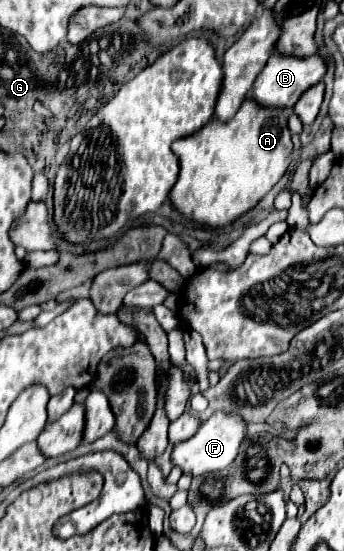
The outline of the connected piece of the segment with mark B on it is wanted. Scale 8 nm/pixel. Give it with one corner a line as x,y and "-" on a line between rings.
274,53
262,73
256,77
256,83
252,87
252,97
266,107
294,107
294,103
300,99
300,95
310,89
312,85
320,83
328,71
326,59
322,55
310,55
310,57
292,57
292,55
280,55

